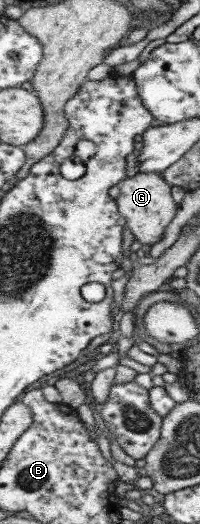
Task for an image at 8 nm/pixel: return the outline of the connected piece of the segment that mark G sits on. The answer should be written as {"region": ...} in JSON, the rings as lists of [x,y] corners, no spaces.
{"region":[[[158,172],[138,173],[124,177],[118,183],[118,197],[115,199],[118,213],[125,219],[125,227],[142,245],[156,244],[161,240],[166,225],[173,219],[177,204],[170,196],[170,186]]]}

